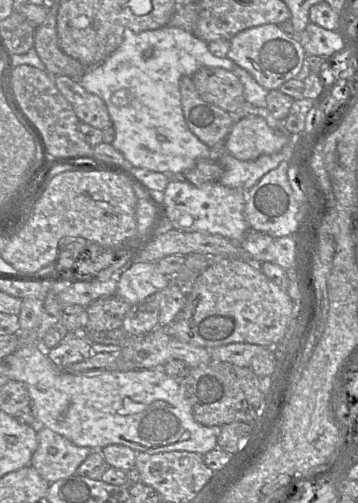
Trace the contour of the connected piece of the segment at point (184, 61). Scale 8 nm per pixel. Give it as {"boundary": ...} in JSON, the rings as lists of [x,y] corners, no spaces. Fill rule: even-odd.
{"boundary":[[[174,26],[141,33],[129,32],[124,36],[122,44],[106,60],[93,68],[87,68],[86,73],[77,81],[86,91],[97,95],[105,102],[116,133],[112,145],[131,165],[170,176],[183,176],[200,160],[214,159],[213,150],[189,129],[181,103],[181,77],[193,76],[203,67],[220,67],[233,71],[243,85],[245,100],[258,107],[267,107],[266,98],[269,90],[261,86],[247,70],[227,57],[214,56],[209,50],[208,43],[193,33]],[[147,50],[151,50],[151,56],[145,59],[144,52]]]}

